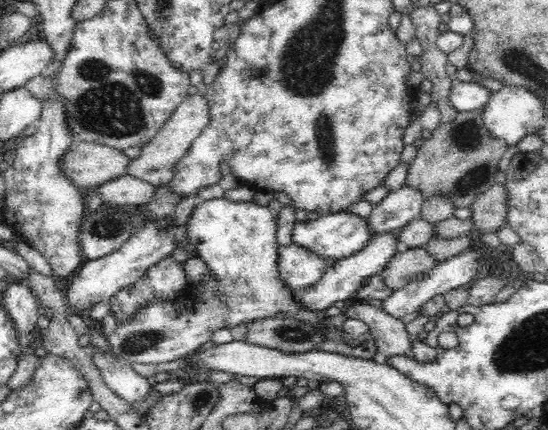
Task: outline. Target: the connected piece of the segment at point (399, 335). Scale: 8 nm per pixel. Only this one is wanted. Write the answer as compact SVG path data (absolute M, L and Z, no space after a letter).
M352 300L344 309L348 318L365 322L377 350L372 357L378 364L387 365L393 355L411 355L411 335L406 331L403 319L387 314L379 303L367 300Z

